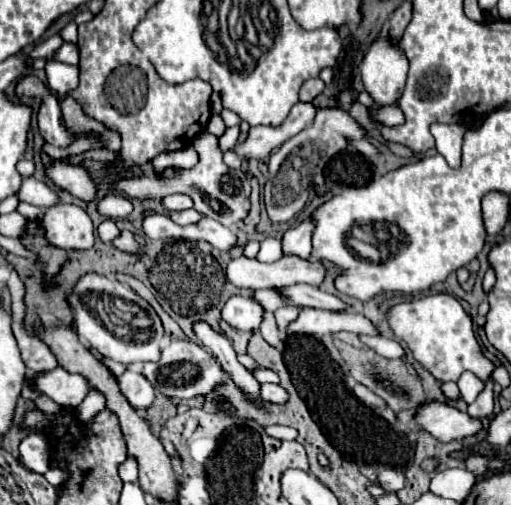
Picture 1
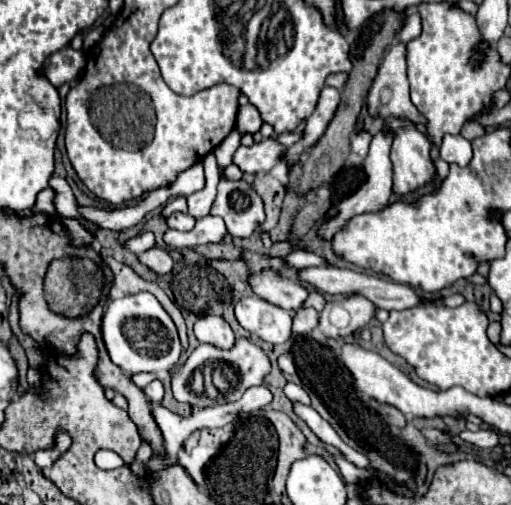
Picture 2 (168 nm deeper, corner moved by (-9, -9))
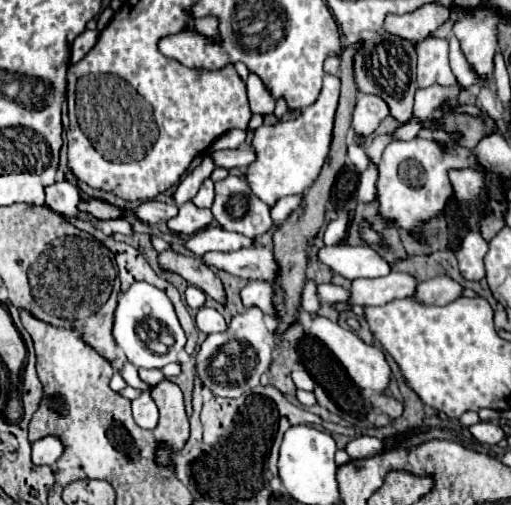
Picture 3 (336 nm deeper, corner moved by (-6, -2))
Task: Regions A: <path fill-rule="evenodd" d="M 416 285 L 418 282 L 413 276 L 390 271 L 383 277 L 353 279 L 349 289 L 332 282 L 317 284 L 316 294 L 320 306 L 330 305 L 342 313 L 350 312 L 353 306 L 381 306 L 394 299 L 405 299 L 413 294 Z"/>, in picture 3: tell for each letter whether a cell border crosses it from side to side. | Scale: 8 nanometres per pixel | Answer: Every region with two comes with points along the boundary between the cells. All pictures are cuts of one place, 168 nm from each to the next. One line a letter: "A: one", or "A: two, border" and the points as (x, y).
A: two, border (348, 289), (348, 297), (345, 300), (333, 302), (330, 306)

